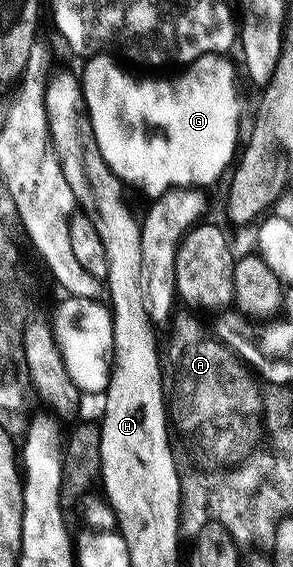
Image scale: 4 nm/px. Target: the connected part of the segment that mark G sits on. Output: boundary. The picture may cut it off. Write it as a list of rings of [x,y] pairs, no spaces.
[[[111,54],[90,57],[84,63],[87,65],[81,71],[81,87],[91,119],[91,133],[105,162],[113,165],[111,174],[116,181],[124,180],[150,198],[158,198],[172,188],[211,184],[223,171],[228,171],[240,140],[239,92],[235,89],[235,68],[227,59],[223,54],[202,56],[186,65],[180,76],[168,80],[138,80]]]

